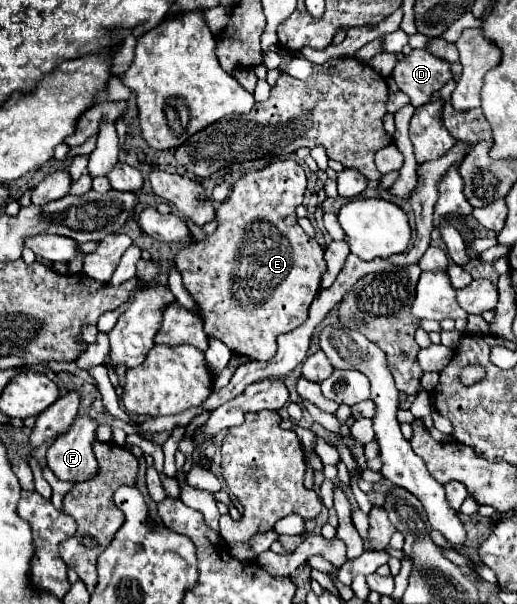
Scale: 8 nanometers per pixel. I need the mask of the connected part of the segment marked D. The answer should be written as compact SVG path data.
M411 50L411 54L405 56L403 60L399 60L395 70L393 70L393 78L399 86L399 90L405 92L411 98L411 104L415 108L427 104L431 100L431 96L451 80L451 76L453 76L451 74L451 64L447 60L441 60L441 58L433 56L429 50Z

